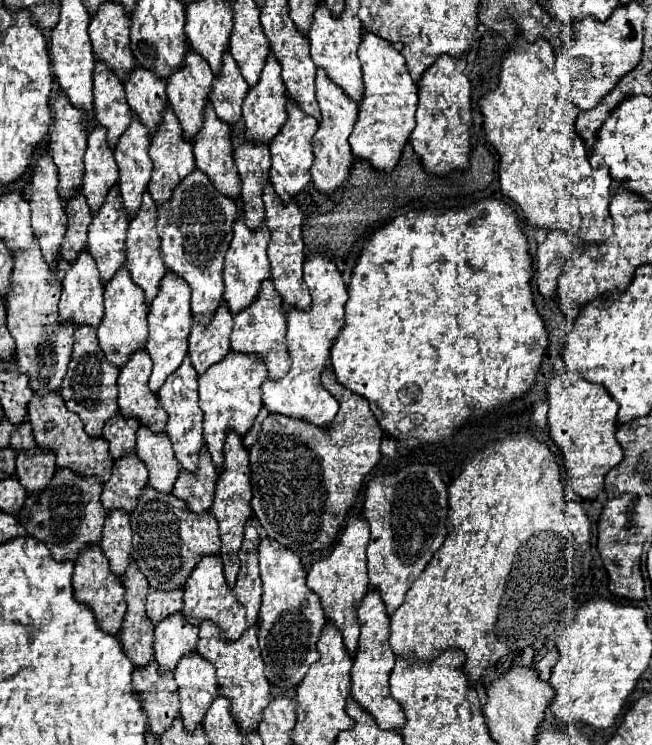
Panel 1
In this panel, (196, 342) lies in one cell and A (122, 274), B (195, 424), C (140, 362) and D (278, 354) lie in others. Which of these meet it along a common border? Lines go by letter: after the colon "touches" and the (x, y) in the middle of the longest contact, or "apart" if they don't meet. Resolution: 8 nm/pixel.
A: apart
B: touches (192, 364)
C: apart
D: touches (231, 332)

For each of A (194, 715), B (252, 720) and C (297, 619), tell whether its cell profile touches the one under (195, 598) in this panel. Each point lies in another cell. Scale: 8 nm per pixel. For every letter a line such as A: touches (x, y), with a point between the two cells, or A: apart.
A: apart
B: touches (220, 629)
C: touches (260, 579)

